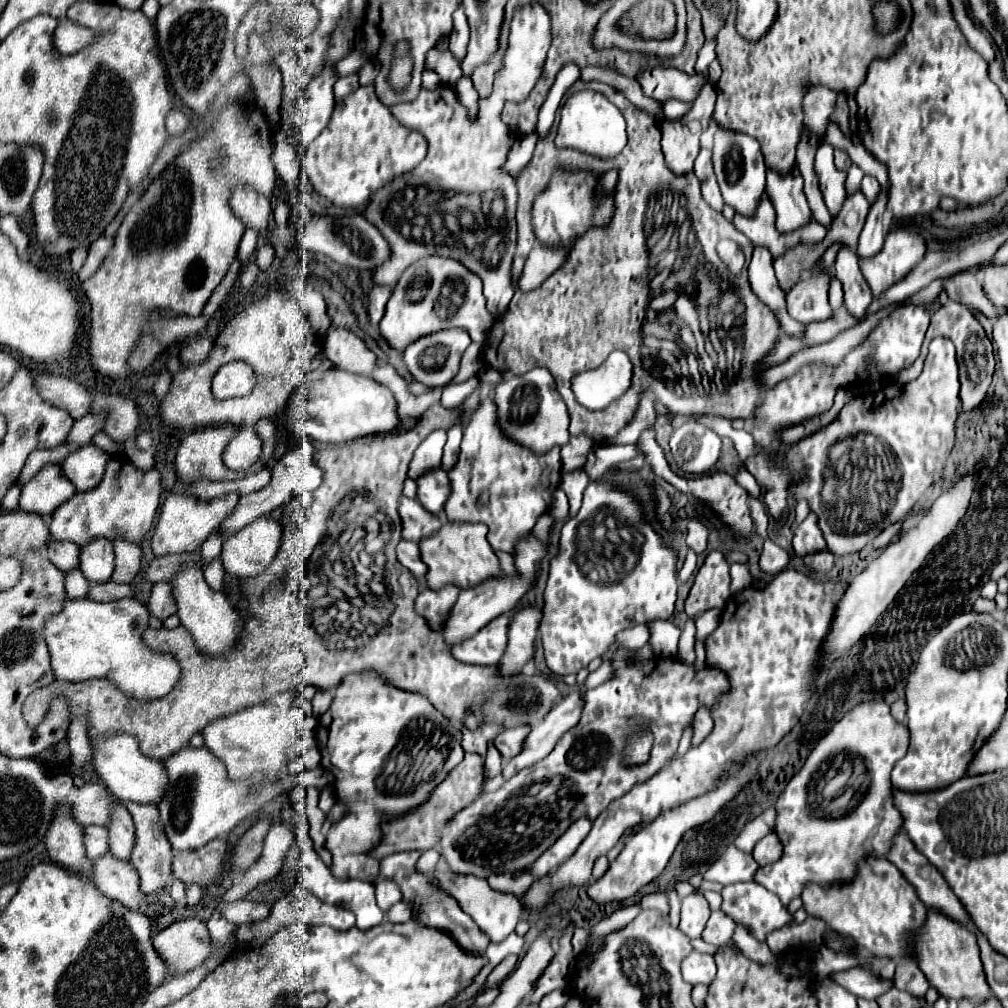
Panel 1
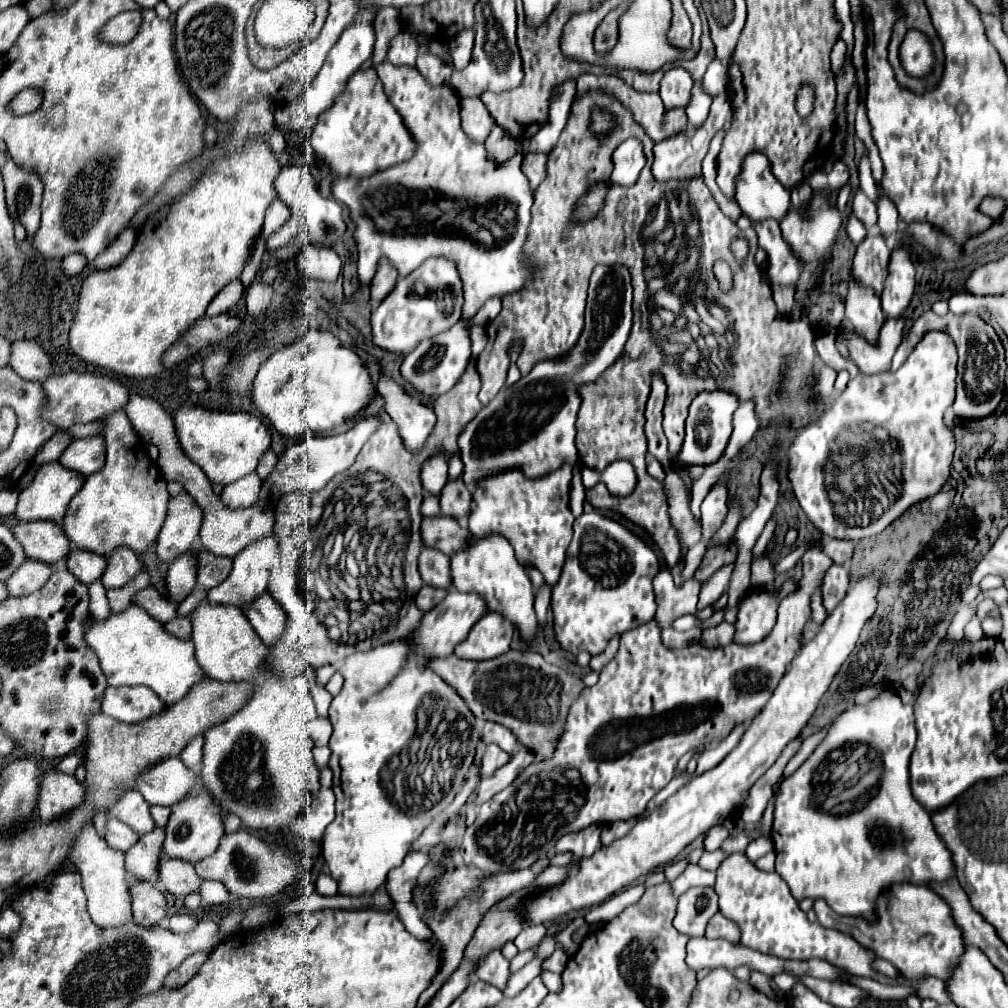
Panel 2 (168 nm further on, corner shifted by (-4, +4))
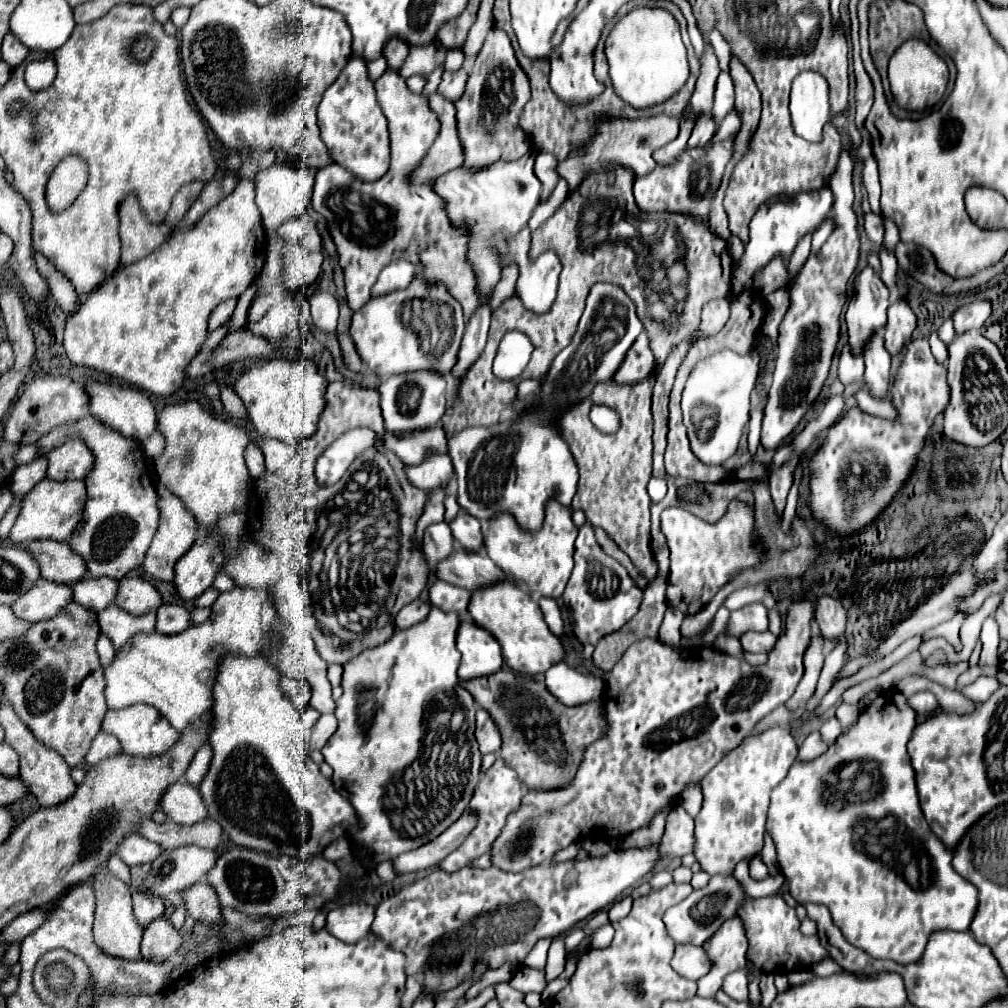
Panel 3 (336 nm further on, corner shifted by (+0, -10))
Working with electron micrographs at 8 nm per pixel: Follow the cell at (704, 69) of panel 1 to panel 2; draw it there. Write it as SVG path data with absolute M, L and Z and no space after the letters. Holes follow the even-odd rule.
M695 82L689 104L685 106L685 112L687 112L687 118L689 118L691 126L699 126L707 118L709 106L711 106L711 96L705 94L701 82Z

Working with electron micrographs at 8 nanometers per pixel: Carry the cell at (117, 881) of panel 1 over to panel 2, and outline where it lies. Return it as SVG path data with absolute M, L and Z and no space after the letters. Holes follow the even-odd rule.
M129 876L127 882L133 898L133 920L143 926L157 926L167 914L163 892L159 892L155 882L133 882Z

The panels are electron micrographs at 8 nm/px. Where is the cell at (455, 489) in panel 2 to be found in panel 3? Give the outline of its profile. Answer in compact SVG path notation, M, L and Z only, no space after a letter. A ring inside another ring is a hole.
M461 510L449 526L451 526L453 538L457 540L457 544L461 548L465 548L467 552L483 550L483 530L481 530L481 522L477 518L473 518L465 510Z

